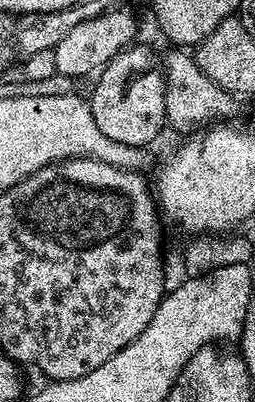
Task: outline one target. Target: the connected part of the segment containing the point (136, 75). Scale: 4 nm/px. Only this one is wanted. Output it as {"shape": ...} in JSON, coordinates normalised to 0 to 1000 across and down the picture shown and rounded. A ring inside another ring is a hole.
{"shape":[[[514,109],[475,124],[416,164],[404,164],[380,187],[384,206],[369,226],[345,234],[361,299],[376,299],[376,318],[424,338],[424,348],[455,348],[455,358],[506,363],[588,363],[620,343],[635,313],[655,311],[651,299],[651,189],[627,162],[627,144],[600,134],[573,114]]]}

